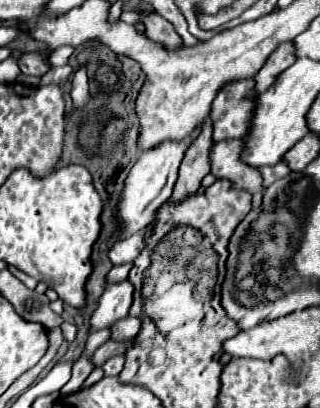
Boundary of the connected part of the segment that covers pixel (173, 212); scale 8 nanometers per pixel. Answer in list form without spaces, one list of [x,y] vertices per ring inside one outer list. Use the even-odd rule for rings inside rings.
[[[219,178],[215,180],[213,186],[209,186],[205,190],[205,194],[195,194],[191,198],[187,198],[183,204],[171,204],[167,202],[159,214],[157,214],[157,220],[153,222],[153,234],[149,238],[149,244],[147,248],[139,254],[139,258],[135,260],[135,266],[129,274],[129,280],[135,284],[135,286],[141,286],[143,284],[143,274],[145,270],[151,266],[151,254],[153,254],[153,248],[155,244],[159,242],[159,238],[167,236],[173,228],[177,226],[193,226],[195,230],[199,232],[219,232],[219,250],[225,250],[225,258],[227,258],[227,244],[229,244],[229,238],[233,234],[233,230],[237,228],[237,224],[245,218],[245,214],[251,210],[251,194],[247,190],[237,190],[233,186],[231,180],[225,180],[225,178]]]

